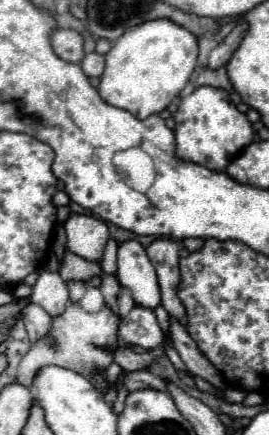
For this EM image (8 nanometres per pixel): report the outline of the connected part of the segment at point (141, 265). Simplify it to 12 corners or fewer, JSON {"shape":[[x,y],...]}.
{"shape":[[139,241],[119,243],[117,279],[137,305],[161,303],[157,273]]}

